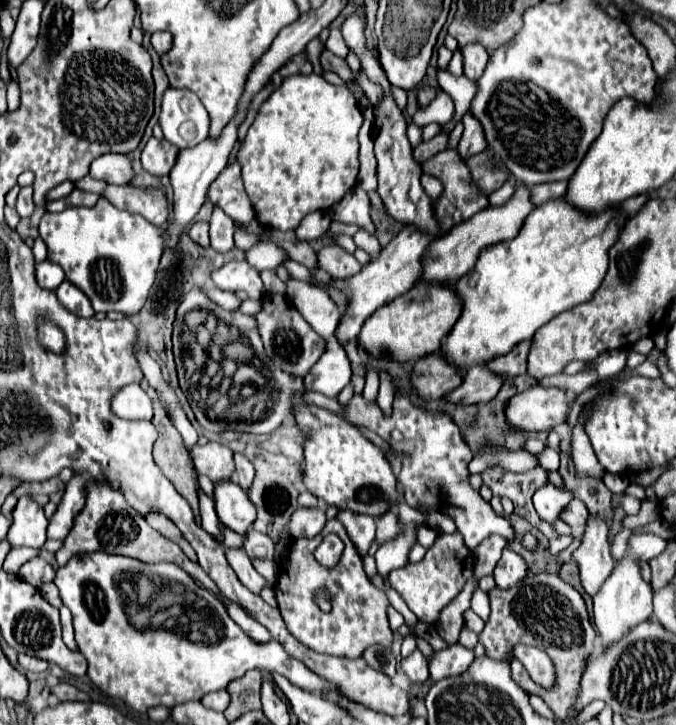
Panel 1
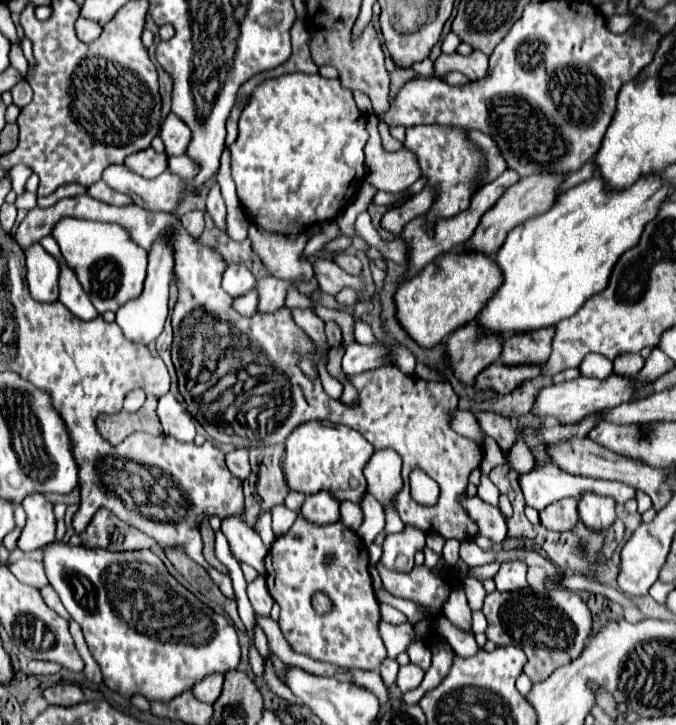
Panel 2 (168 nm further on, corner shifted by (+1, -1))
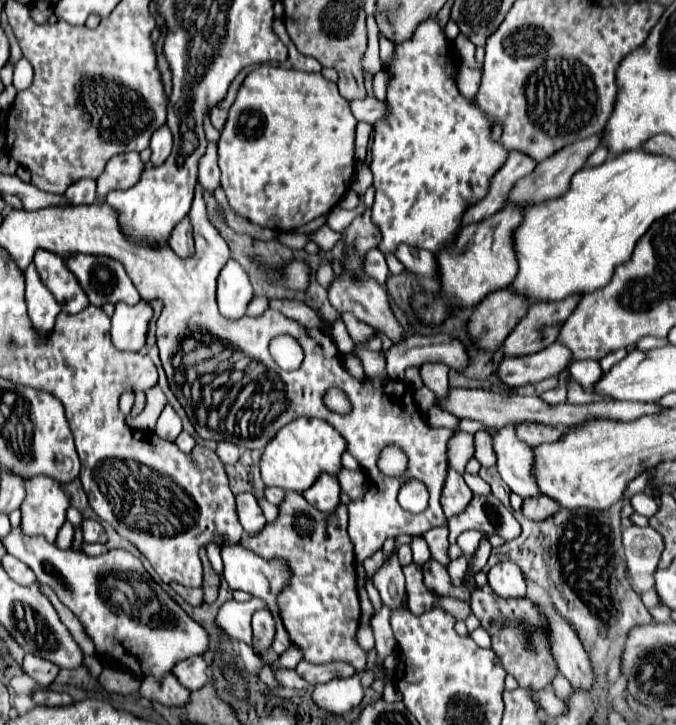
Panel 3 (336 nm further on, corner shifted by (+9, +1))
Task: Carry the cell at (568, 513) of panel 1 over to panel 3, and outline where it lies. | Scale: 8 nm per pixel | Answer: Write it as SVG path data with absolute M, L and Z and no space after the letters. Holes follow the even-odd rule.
M538 494L538 496L524 500L522 514L530 520L542 520L542 518L548 518L550 514L554 514L554 510L558 510L558 508L560 508L558 502L554 502L552 498L548 498L544 494Z

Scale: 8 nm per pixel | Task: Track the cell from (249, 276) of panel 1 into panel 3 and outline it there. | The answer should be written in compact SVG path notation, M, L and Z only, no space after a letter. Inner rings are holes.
M230 258L218 276L218 308L224 318L238 320L246 314L252 300L252 284L244 268Z

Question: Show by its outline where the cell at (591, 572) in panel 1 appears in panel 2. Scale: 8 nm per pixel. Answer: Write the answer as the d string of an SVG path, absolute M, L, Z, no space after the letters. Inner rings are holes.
M584 494L578 502L578 512L584 526L590 530L594 528L594 532L606 532L616 520L614 500L598 494Z

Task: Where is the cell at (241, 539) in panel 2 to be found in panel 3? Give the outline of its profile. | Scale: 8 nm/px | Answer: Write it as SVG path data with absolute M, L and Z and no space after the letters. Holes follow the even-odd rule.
M240 544L224 546L222 548L222 560L224 560L224 574L222 576L228 582L228 586L232 590L248 592L254 598L262 598L268 612L272 616L278 616L278 596L292 580L292 570L286 566L286 562L278 560L278 558L272 558L272 560L260 558L256 554L250 554L250 550L242 550Z

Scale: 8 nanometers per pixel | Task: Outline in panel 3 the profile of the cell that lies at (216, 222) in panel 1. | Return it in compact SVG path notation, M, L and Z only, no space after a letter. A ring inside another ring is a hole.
M208 142L208 148L198 164L198 182L204 186L204 190L210 190L210 192L214 192L216 186L220 184L216 158L218 158L216 156L216 142Z

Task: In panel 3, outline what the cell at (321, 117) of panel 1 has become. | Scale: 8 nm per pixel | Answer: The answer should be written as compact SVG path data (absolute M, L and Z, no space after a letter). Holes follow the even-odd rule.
M266 64L252 70L230 108L218 140L220 184L232 210L250 222L272 230L292 230L328 214L352 182L354 128L356 118L350 114L348 100L340 96L336 82L326 80L322 74L274 68Z

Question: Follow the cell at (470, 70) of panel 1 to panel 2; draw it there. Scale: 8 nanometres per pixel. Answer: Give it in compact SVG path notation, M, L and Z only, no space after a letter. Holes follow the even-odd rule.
M474 50L470 56L460 56L460 54L446 56L446 54L442 54L434 62L433 77L442 78L448 70L458 70L464 76L468 76L468 80L480 80L488 72L488 56L480 50Z

